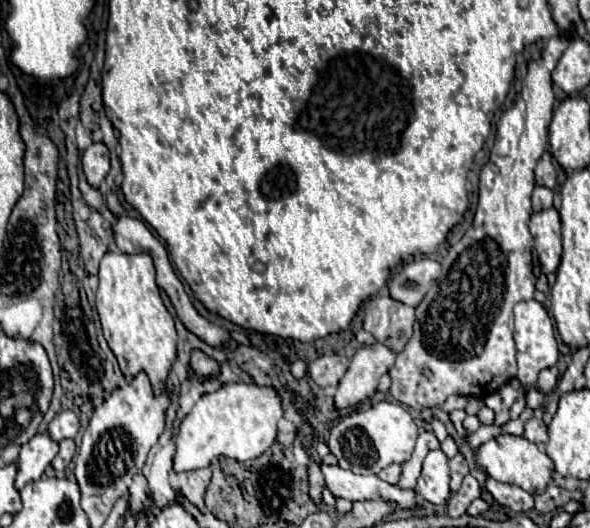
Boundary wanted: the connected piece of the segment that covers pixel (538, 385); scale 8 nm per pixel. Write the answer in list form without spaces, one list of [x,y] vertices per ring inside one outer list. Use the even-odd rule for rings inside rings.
[[[547,367],[547,369],[543,369],[543,371],[539,373],[533,389],[541,391],[543,395],[547,395],[547,393],[551,393],[551,389],[557,385],[557,379],[559,379],[557,367]]]

